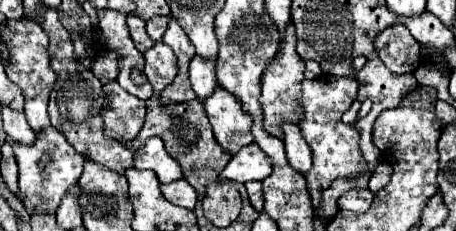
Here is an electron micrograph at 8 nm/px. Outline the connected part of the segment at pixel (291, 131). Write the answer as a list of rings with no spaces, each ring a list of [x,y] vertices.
[[[285,123],[283,133],[285,133],[287,159],[289,159],[291,167],[297,169],[299,173],[307,175],[307,171],[311,169],[311,163],[313,163],[313,153],[309,151],[309,145],[305,143],[305,139],[301,135],[301,129],[297,129],[297,125]]]

